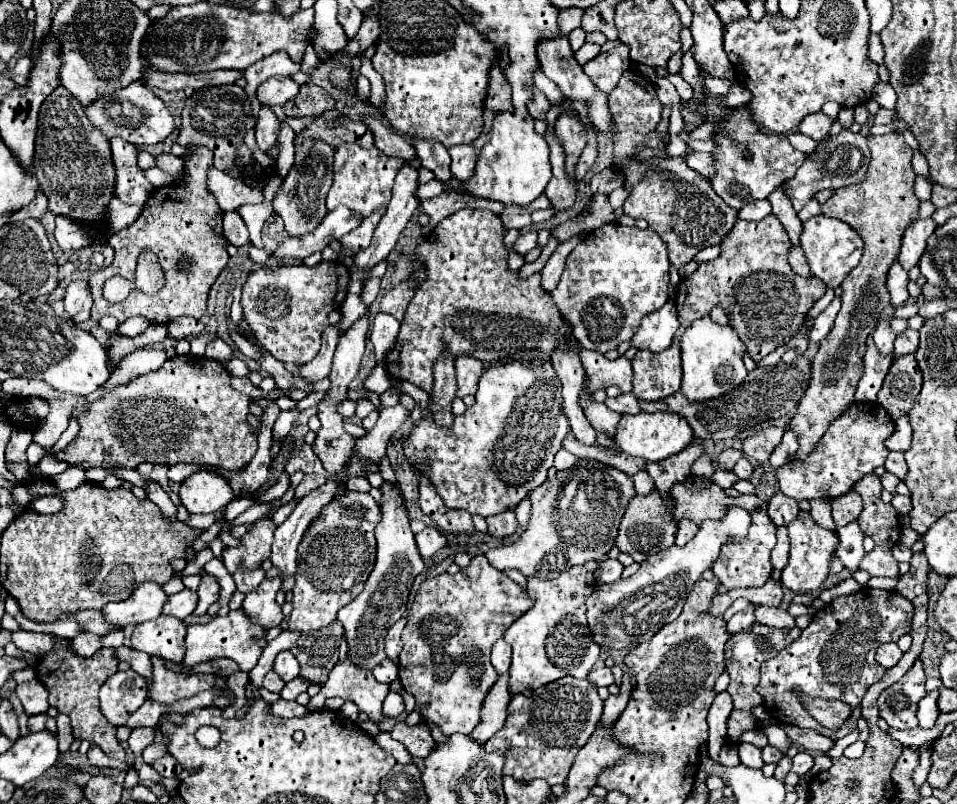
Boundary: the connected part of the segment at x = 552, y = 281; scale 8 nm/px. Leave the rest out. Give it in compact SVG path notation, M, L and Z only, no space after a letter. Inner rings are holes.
M575 235L571 239L567 239L565 243L561 243L555 253L549 257L549 261L545 263L545 267L541 269L541 289L545 289L547 293L551 293L559 279L561 279L561 273L563 273L563 267L565 267L565 259L567 255L573 251L573 247L581 241L581 235Z

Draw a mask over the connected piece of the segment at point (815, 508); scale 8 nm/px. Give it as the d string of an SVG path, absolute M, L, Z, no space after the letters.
M815 499L815 501L811 501L811 517L817 521L817 525L821 525L821 527L825 527L825 529L829 529L829 531L835 531L837 529L837 525L833 525L833 517L831 517L831 505L829 505L829 501L825 501L825 499Z

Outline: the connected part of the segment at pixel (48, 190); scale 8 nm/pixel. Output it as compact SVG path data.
M57 87L41 105L31 171L49 199L51 213L85 225L93 245L107 245L109 235L105 235L105 241L101 235L105 231L105 207L109 205L109 199L115 197L115 171L109 139L93 127L85 117L81 103L65 91L65 87Z

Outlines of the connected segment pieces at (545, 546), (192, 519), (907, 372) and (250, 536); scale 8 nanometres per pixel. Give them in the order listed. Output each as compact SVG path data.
M581 459L581 467L559 471L553 481L547 479L529 493L529 499L535 501L529 529L513 545L489 549L485 557L499 571L519 569L525 577L533 575L539 579L557 577L585 561L603 561L615 545L619 521L633 497L635 489L629 475L605 463Z
M225 507L221 511L217 511L217 513L211 513L211 515L189 515L185 523L189 527L201 527L201 529L205 529L205 527L211 527L215 521L223 519L223 515L225 515Z
M915 355L895 357L883 387L877 395L877 403L893 417L899 419L907 415L915 405L915 399L921 391L921 371L917 367Z
M261 519L253 525L253 529L241 539L241 547L223 549L223 563L229 573L235 573L239 563L249 569L261 567L261 561L271 555L275 525L271 519Z

